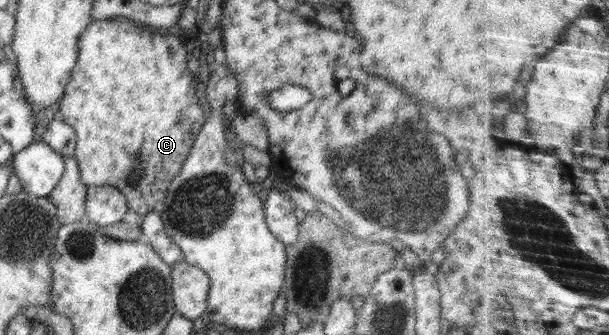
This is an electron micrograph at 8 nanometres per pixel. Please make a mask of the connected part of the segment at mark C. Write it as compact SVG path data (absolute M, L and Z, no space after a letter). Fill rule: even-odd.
M114 18L92 21L79 36L78 58L72 69L67 87L58 100L58 117L67 122L76 133L77 141L73 156L76 157L77 163L80 166L80 181L82 181L82 184L86 186L107 185L120 190L124 197L126 197L128 209L133 210L142 217L162 207L164 196L168 194L168 188L170 188L172 180L182 170L182 165L191 151L194 139L205 121L202 105L200 105L198 97L196 97L196 76L188 70L189 51L193 52L192 46L185 38L179 38L167 31L158 30L155 27L144 25L132 19Z

